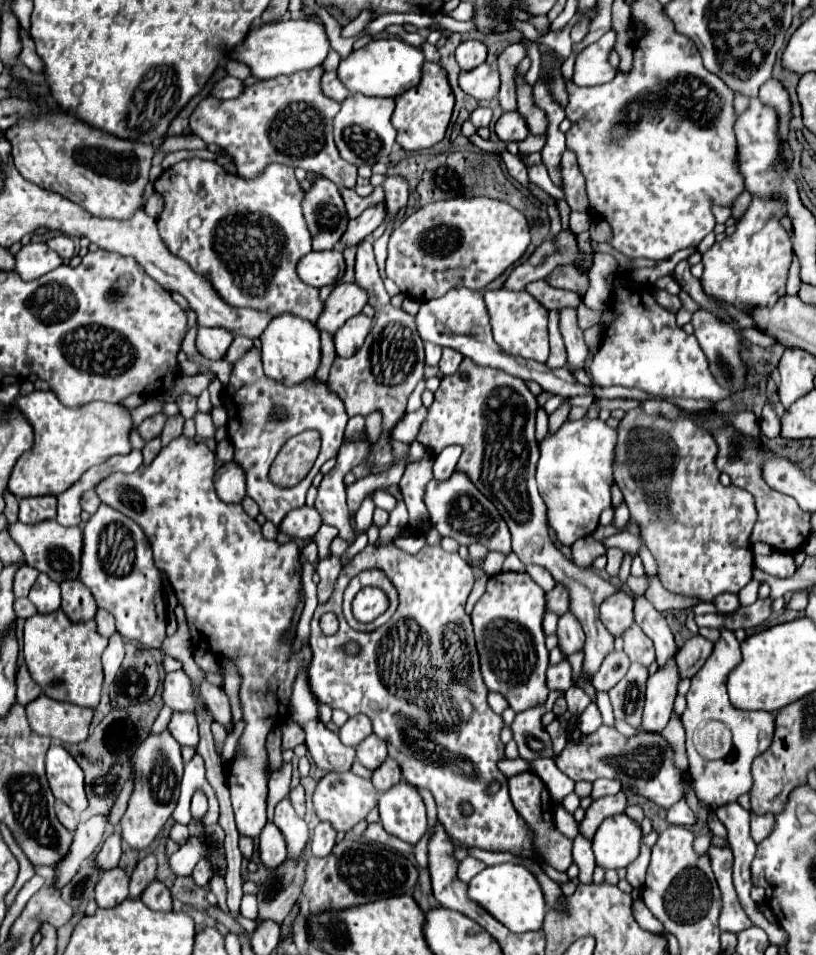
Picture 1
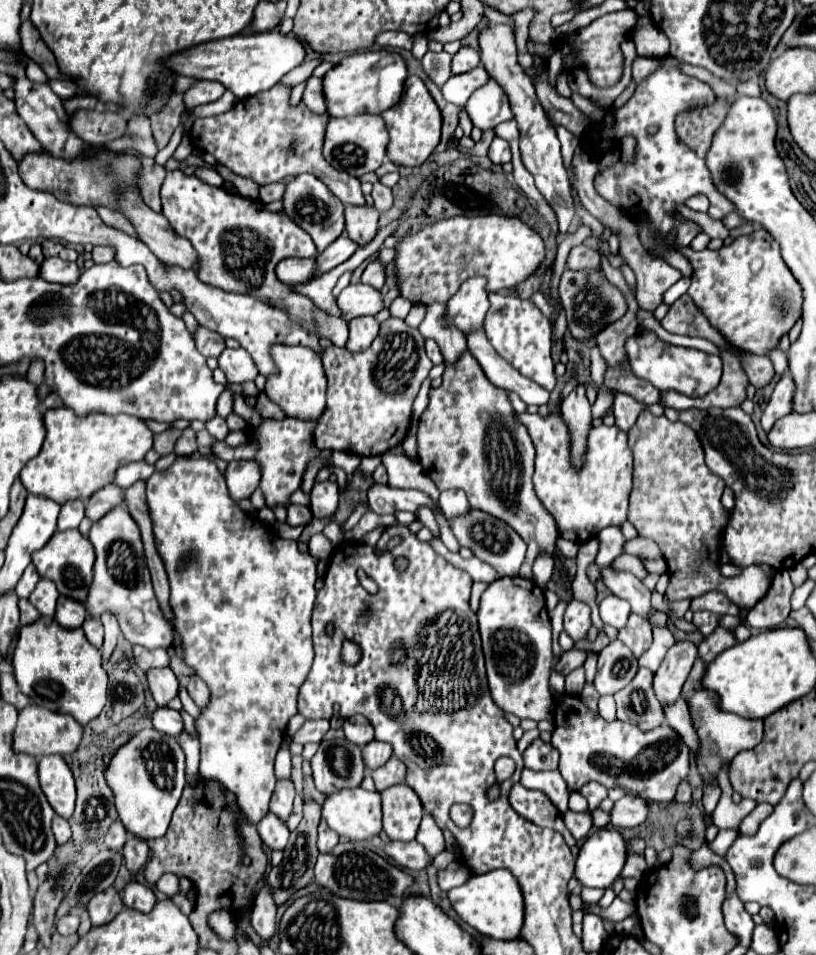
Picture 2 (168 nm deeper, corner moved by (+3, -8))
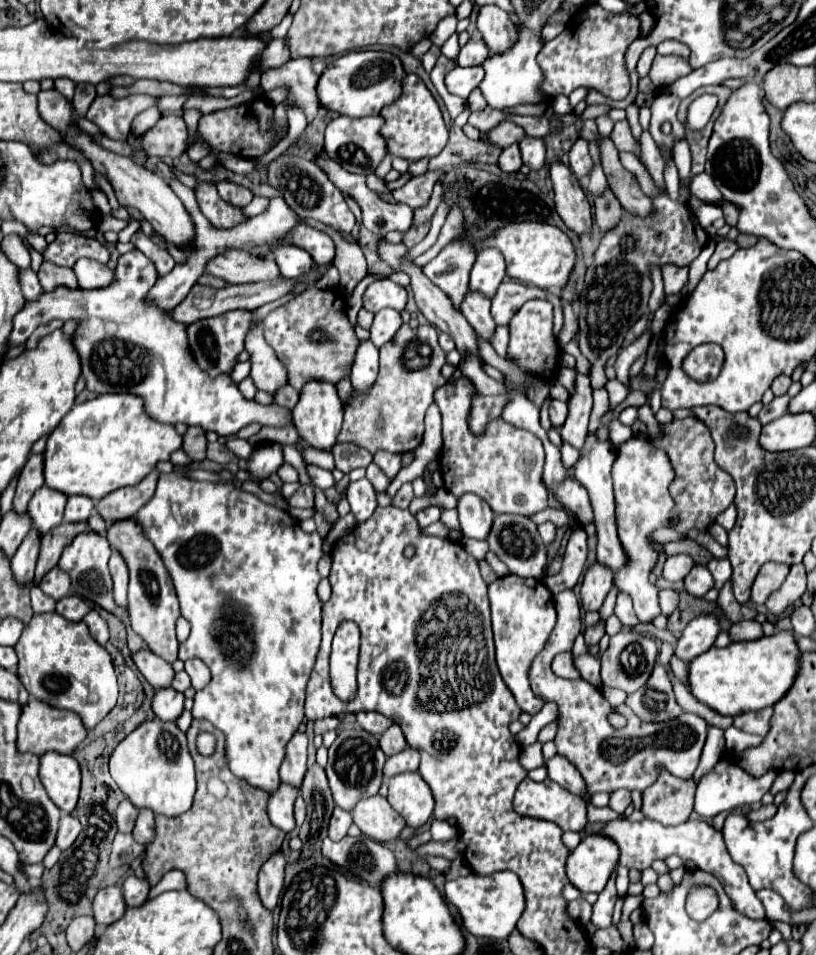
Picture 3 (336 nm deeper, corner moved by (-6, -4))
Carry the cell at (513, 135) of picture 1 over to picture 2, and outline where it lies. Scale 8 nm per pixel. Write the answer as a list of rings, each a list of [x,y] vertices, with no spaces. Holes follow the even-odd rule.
[[[495,137],[491,147],[489,147],[489,159],[493,163],[499,163],[499,165],[501,163],[509,163],[511,161],[511,147],[509,147],[509,143],[505,139],[501,139],[501,137]]]

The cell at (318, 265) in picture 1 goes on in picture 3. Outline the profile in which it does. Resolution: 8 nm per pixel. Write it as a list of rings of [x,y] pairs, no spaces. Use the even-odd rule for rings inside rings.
[[[280,245],[272,251],[276,265],[280,267],[280,273],[286,279],[296,279],[304,273],[308,273],[314,267],[314,261],[310,257],[310,253],[306,253],[304,249],[296,247],[296,245]]]

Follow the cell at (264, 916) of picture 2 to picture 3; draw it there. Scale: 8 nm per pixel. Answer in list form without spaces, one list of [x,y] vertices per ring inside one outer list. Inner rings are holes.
[[[282,849],[274,851],[270,855],[270,859],[260,867],[260,875],[258,875],[258,893],[262,903],[272,911],[278,905],[278,897],[280,891],[284,887],[284,853]]]

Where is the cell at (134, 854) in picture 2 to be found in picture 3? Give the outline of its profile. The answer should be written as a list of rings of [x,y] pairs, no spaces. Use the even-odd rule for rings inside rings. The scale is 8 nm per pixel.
[[[138,809],[138,819],[136,819],[136,827],[132,831],[134,839],[138,839],[140,843],[148,843],[154,837],[154,813],[150,809]]]

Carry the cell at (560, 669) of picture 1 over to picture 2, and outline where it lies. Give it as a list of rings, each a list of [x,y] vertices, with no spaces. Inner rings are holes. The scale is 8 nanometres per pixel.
[[[571,649],[571,651],[567,651],[557,663],[555,663],[555,671],[557,673],[561,673],[563,677],[567,677],[573,669],[577,669],[577,667],[583,667],[583,663],[585,663],[585,659],[587,659],[587,653],[585,651],[577,651],[577,649]]]

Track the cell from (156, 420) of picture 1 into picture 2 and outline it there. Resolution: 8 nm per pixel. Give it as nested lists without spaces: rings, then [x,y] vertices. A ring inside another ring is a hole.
[[[169,427],[169,429],[163,431],[163,433],[157,433],[157,435],[153,437],[153,449],[155,449],[159,455],[173,453],[173,445],[175,445],[175,441],[179,439],[179,435],[181,435],[181,431],[175,429],[175,427]]]

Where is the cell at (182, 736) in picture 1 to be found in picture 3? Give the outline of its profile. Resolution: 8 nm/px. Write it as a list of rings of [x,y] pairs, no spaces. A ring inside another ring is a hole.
[[[162,687],[154,691],[152,711],[162,721],[176,721],[184,709],[184,695],[172,687]]]

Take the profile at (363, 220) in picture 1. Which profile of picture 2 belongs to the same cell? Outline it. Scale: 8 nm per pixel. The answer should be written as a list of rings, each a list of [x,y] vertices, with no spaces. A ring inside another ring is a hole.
[[[341,235],[341,237],[339,237],[337,241],[333,241],[323,253],[317,255],[319,273],[327,273],[327,271],[335,269],[337,265],[341,265],[343,261],[347,261],[347,259],[355,253],[357,247],[359,247],[359,245],[357,245],[353,239],[349,239],[347,235]]]

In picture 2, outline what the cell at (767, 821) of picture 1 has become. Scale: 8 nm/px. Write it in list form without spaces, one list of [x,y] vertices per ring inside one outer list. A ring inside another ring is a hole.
[[[757,805],[757,807],[743,819],[743,823],[741,823],[741,833],[743,833],[743,835],[755,835],[755,831],[759,829],[759,823],[761,823],[765,817],[769,817],[771,811],[773,811],[771,805]]]

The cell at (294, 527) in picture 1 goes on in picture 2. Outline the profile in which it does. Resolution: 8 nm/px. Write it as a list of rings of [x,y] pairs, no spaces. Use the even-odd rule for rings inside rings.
[[[289,505],[287,507],[287,523],[291,527],[299,527],[299,525],[309,525],[313,521],[313,515],[309,511],[309,507],[303,505]]]

